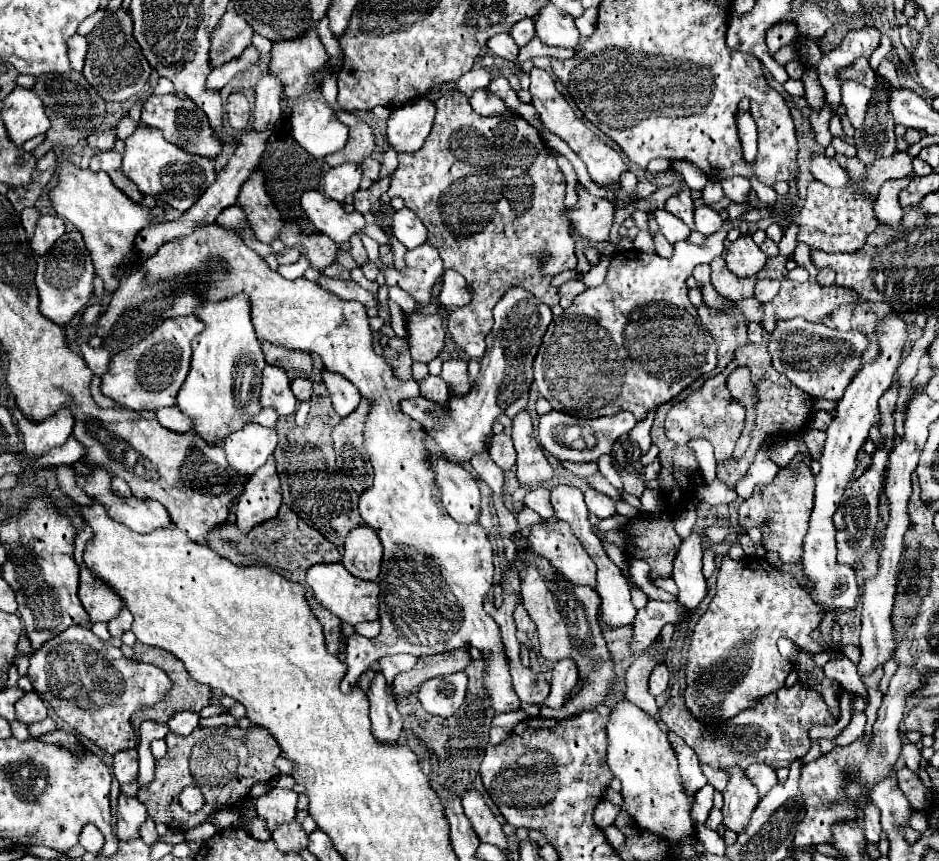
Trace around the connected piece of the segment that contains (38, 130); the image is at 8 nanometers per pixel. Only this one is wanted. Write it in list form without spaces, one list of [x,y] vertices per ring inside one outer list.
[[[17,86],[3,102],[3,122],[9,138],[15,146],[23,146],[29,138],[45,134],[49,118],[43,110],[43,102],[33,90]]]

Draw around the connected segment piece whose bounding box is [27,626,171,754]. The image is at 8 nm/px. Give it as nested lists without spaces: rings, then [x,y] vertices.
[[[71,626],[43,644],[29,658],[27,676],[43,702],[105,754],[135,748],[137,740],[131,714],[137,708],[157,704],[171,690],[171,680],[163,670],[125,658],[119,648],[99,640],[83,626]]]

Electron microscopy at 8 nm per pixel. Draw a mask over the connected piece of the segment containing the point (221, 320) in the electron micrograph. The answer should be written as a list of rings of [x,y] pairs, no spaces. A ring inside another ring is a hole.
[[[245,294],[223,298],[223,302],[203,302],[195,314],[203,320],[205,330],[191,342],[191,370],[177,396],[177,406],[195,422],[195,434],[209,444],[221,446],[231,432],[241,430],[249,418],[261,410],[261,372],[267,362],[259,338],[255,338],[255,328],[251,326],[251,306]]]

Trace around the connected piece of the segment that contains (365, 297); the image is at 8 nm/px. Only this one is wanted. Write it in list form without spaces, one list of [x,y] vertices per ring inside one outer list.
[[[321,274],[317,284],[323,286],[325,290],[329,290],[331,294],[343,298],[343,300],[357,300],[357,302],[363,302],[365,306],[377,306],[377,300],[373,298],[373,294],[363,290],[353,280],[337,280],[337,278],[327,278],[327,276]]]

